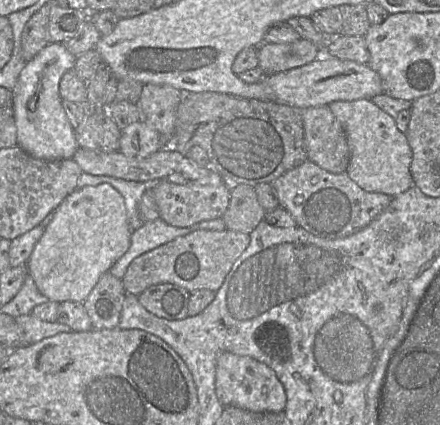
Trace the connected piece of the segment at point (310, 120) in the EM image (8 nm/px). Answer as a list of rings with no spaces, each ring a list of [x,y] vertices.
[[[328,106],[301,110],[308,160],[334,173],[346,172],[349,147],[344,129]]]

